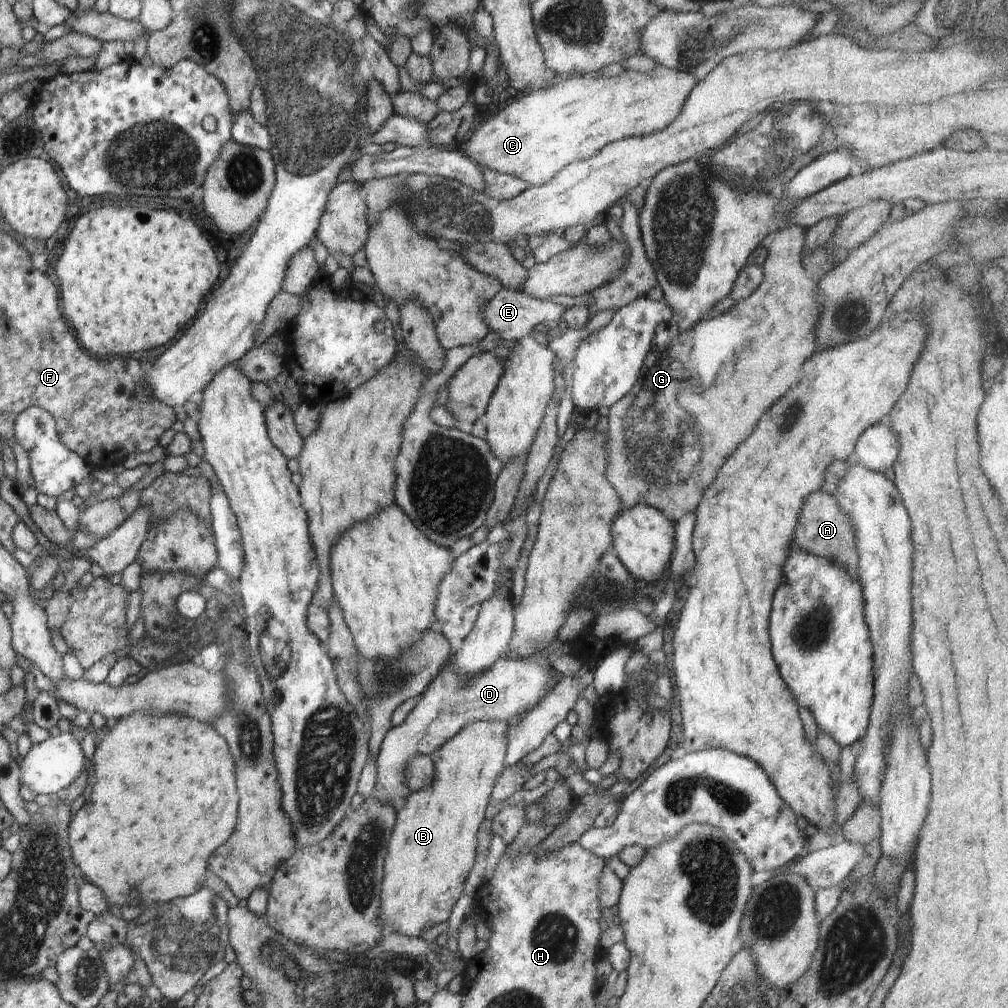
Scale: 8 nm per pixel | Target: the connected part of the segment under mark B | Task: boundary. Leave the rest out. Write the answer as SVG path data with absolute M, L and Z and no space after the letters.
M474 721L433 754L434 780L429 787L411 792L397 819L383 864L379 919L387 932L420 936L435 924L446 922L454 904L462 896L466 877L472 870L477 847L477 832L485 819L489 798L506 767L507 734L510 726L502 721Z

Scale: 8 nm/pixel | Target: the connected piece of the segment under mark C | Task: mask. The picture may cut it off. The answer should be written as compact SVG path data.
M657 65L654 70L647 72L626 69L624 73L611 78L599 73L556 78L549 86L519 94L512 102L502 104L487 120L473 128L462 147L466 148L466 154L478 165L518 177L528 186L540 186L568 163L586 160L598 154L608 143L660 132L678 118L697 82L692 73L669 69L664 65Z

